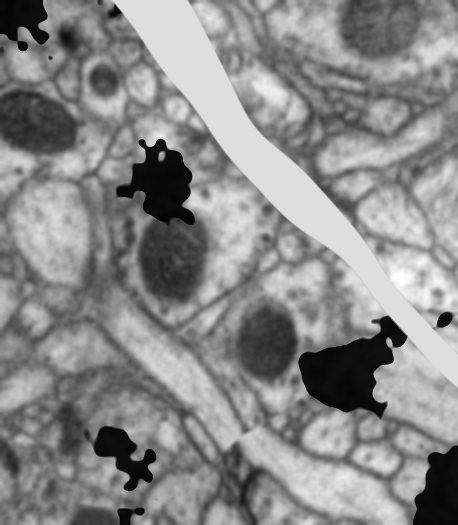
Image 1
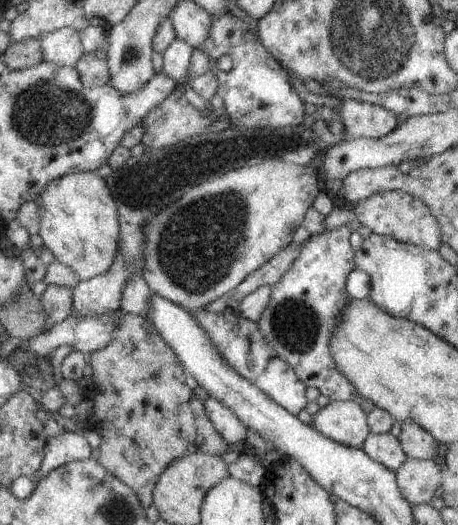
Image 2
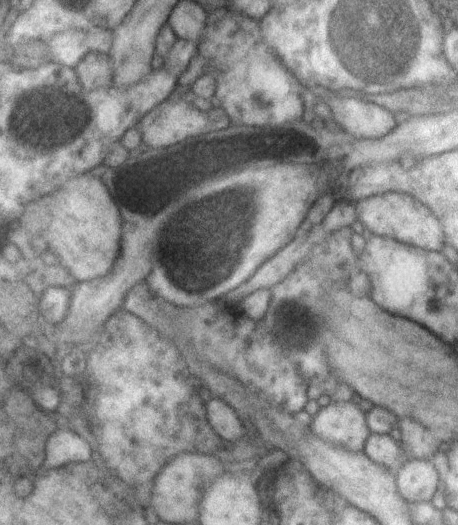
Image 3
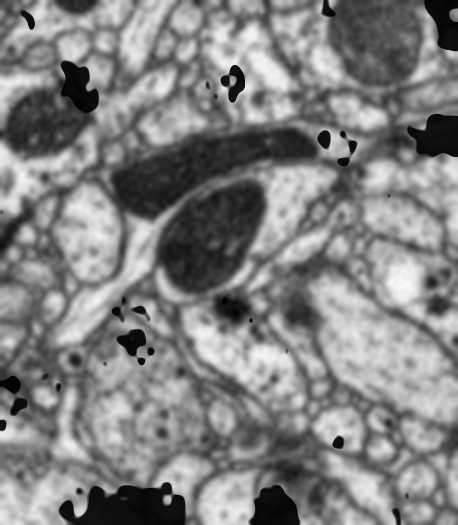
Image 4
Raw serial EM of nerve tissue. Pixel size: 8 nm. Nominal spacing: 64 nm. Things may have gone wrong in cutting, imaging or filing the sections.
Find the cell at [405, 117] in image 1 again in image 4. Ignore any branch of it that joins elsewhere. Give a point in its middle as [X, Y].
[352, 113]

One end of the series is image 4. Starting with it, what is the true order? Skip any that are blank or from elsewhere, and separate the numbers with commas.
4, 3, 2, 1

